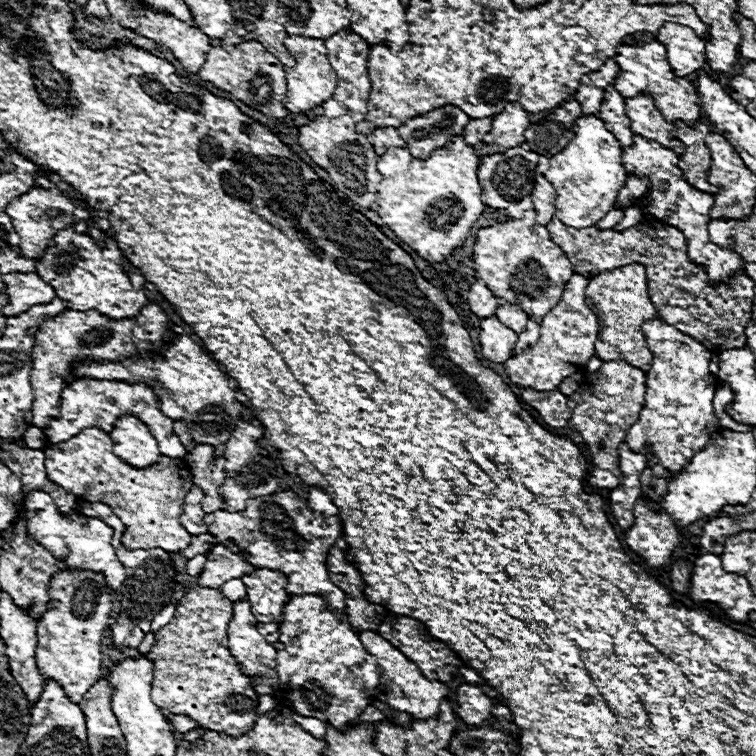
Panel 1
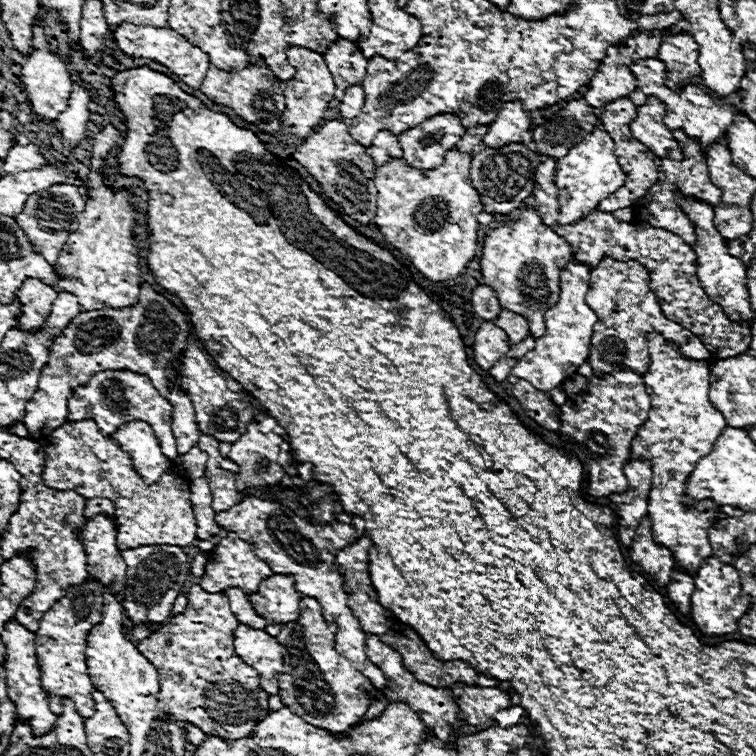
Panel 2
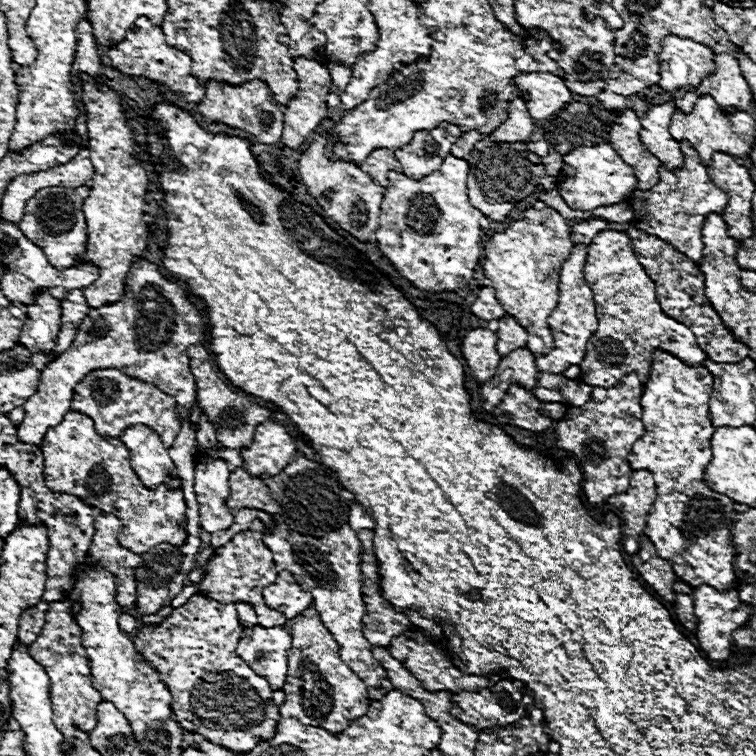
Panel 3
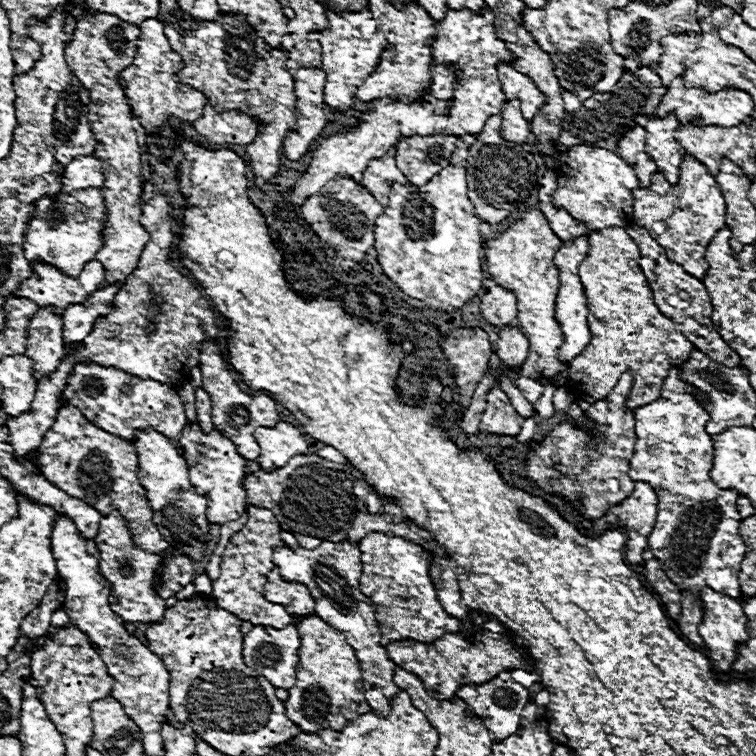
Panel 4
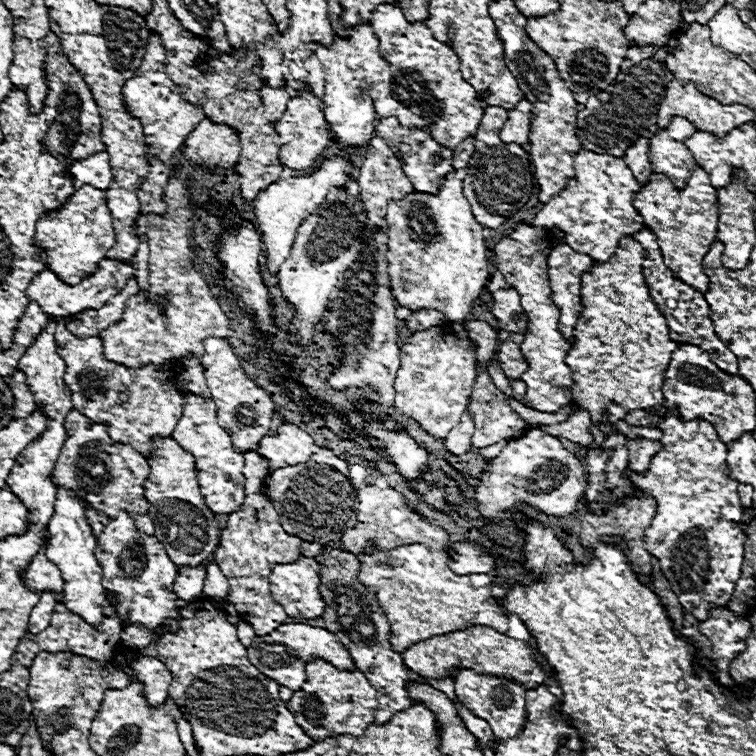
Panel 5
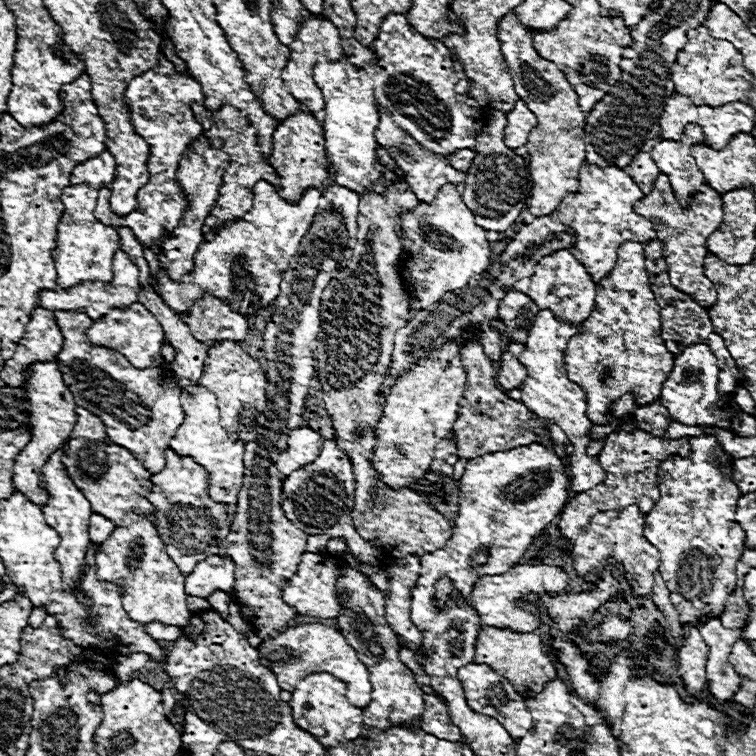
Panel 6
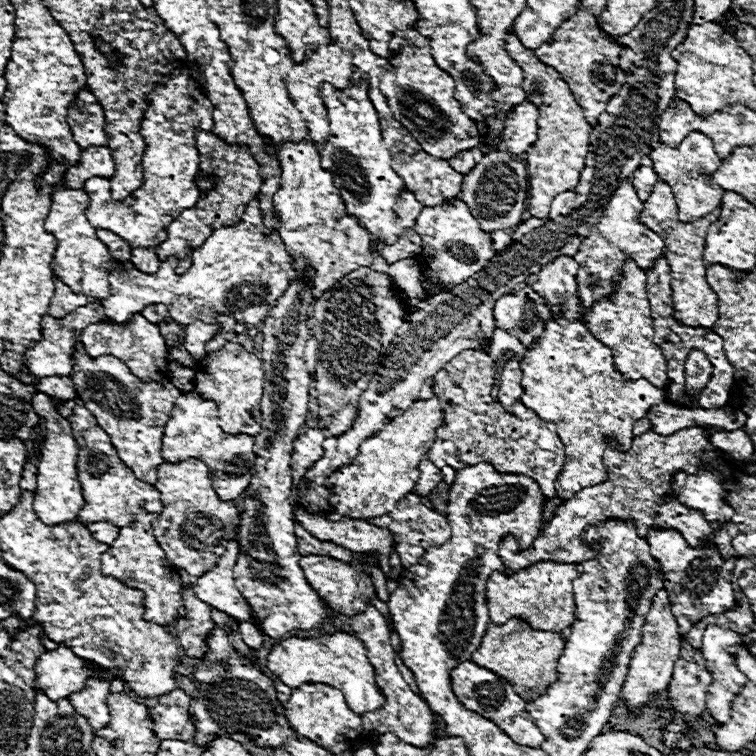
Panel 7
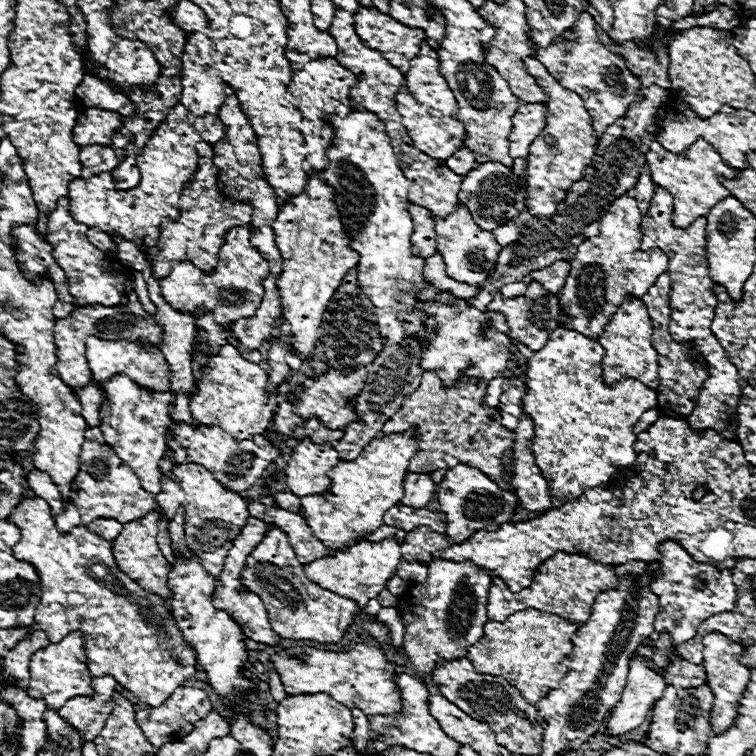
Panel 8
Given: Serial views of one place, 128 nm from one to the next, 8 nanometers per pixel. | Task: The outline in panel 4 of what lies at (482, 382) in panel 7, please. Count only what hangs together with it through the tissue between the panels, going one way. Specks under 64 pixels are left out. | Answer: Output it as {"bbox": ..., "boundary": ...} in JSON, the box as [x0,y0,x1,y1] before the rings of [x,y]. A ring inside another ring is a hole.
{"bbox":[480,388,526,436],"boundary":[[[494,388],[494,390],[490,390],[486,402],[488,402],[488,408],[486,408],[482,422],[480,422],[482,432],[510,434],[510,436],[520,434],[526,418],[514,410],[506,392],[502,392],[500,388]]]}

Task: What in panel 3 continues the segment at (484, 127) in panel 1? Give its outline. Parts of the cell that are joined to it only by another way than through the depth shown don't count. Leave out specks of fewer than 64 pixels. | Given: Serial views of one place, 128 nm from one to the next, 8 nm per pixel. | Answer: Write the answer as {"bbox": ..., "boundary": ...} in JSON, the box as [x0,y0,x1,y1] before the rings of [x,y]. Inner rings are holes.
{"bbox":[452,132,484,160],"boundary":[[[480,132],[462,134],[462,136],[458,138],[458,142],[452,146],[452,154],[456,154],[456,156],[468,160],[468,158],[470,158],[470,152],[472,152],[472,148],[474,148],[474,144],[476,144],[480,138],[484,138]]]}

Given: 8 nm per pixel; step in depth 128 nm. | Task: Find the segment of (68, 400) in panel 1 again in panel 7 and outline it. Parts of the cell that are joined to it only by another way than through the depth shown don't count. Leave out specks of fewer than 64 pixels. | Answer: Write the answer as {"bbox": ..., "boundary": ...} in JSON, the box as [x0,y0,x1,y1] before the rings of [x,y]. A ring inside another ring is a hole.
{"bbox":[50,278,182,484],"boundary":[[[56,278],[56,294],[52,296],[52,306],[50,306],[50,314],[54,318],[64,318],[68,316],[72,310],[88,304],[92,298],[84,296],[84,294],[74,294],[66,284],[62,284]],[[76,340],[74,356],[72,356],[72,372],[70,380],[76,384],[76,390],[80,392],[80,400],[84,406],[96,416],[100,426],[106,430],[106,434],[112,440],[112,446],[116,446],[120,458],[136,470],[138,478],[144,478],[144,482],[156,484],[156,470],[164,462],[162,458],[162,436],[164,426],[170,420],[170,412],[176,406],[178,396],[182,394],[170,380],[162,382],[144,382],[136,378],[128,366],[112,356],[100,356],[90,358],[82,346],[82,340]]]}

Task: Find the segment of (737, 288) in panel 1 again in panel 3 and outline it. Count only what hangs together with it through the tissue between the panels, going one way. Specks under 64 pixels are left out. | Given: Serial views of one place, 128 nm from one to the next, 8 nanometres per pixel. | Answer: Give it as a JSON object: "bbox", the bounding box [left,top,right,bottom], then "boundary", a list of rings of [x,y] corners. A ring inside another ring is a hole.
{"bbox":[570,218,750,362],"boundary":[[[590,218],[590,220],[574,224],[570,228],[570,238],[574,244],[588,246],[588,242],[592,242],[592,238],[602,230],[618,230],[618,232],[624,232],[628,238],[632,238],[632,246],[634,246],[634,254],[636,254],[638,262],[642,262],[642,266],[644,266],[644,270],[648,270],[648,276],[652,278],[652,282],[656,282],[656,296],[660,298],[660,306],[664,306],[664,312],[670,318],[684,322],[696,334],[698,346],[708,354],[710,360],[740,362],[740,358],[748,356],[750,348],[734,338],[730,328],[724,326],[722,318],[708,302],[708,298],[704,294],[704,274],[700,272],[700,266],[696,266],[688,256],[684,256],[672,244],[660,240],[654,234],[638,230],[634,224],[616,224],[616,222],[608,222],[608,220],[600,220],[600,218]]]}

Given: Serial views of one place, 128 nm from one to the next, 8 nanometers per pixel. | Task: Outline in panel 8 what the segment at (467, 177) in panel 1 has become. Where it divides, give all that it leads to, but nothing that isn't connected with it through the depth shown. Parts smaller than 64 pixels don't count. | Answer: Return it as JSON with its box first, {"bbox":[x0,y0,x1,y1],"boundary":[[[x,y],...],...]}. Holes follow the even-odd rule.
{"bbox":[430,204,500,286],"boundary":[[[460,204],[454,212],[450,212],[446,218],[438,218],[430,214],[434,220],[434,230],[436,230],[436,250],[440,252],[444,264],[446,264],[446,274],[458,282],[466,282],[472,286],[480,286],[488,272],[496,264],[496,254],[500,252],[500,244],[496,242],[492,232],[480,230],[480,226],[472,220],[468,208]]]}

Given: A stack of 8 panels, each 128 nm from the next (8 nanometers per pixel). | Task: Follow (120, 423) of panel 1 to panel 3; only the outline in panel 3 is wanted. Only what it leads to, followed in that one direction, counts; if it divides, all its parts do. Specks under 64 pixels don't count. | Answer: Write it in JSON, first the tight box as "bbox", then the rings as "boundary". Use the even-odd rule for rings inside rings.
{"bbox":[120,426,182,490],"boundary":[[[130,426],[120,434],[120,440],[130,450],[130,462],[136,470],[138,478],[154,490],[160,482],[168,482],[168,486],[182,486],[176,480],[176,466],[168,456],[168,450],[160,442],[160,436],[148,426]]]}

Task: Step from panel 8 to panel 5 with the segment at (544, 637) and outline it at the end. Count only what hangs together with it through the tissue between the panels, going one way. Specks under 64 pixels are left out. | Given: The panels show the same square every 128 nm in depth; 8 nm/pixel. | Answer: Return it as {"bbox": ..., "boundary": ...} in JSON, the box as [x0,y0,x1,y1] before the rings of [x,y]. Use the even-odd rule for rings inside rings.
{"bbox":[402,626,546,690],"boundary":[[[472,626],[468,630],[416,642],[414,646],[402,652],[402,658],[408,670],[428,680],[448,678],[448,670],[454,666],[458,666],[460,670],[476,670],[476,674],[494,674],[494,676],[506,674],[508,678],[516,678],[518,682],[522,682],[526,690],[536,688],[546,678],[546,670],[540,668],[540,664],[534,660],[528,642],[514,640],[488,626]]]}

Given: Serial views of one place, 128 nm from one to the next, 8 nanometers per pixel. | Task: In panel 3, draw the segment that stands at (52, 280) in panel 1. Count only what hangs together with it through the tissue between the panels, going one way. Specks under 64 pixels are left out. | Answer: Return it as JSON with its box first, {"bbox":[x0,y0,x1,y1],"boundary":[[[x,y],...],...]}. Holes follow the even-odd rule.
{"bbox":[80,74,148,308],"boundary":[[[82,74],[84,94],[82,102],[88,116],[88,150],[94,166],[94,178],[90,186],[90,196],[84,200],[82,210],[86,214],[86,252],[80,258],[82,264],[90,262],[98,266],[100,278],[82,290],[86,304],[98,308],[102,304],[118,302],[126,290],[126,274],[130,272],[134,260],[144,254],[148,246],[148,226],[144,222],[144,196],[148,192],[146,170],[134,158],[132,128],[128,126],[120,98],[114,90],[104,84],[88,82]]]}

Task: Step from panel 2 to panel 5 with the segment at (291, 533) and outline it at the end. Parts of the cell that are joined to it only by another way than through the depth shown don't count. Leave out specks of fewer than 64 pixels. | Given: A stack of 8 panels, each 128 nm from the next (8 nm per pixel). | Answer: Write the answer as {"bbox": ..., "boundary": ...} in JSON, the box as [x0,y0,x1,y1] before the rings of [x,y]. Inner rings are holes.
{"bbox":[314,546,416,724],"boundary":[[[326,546],[320,554],[314,556],[314,560],[320,564],[320,596],[324,598],[324,628],[338,636],[338,640],[348,648],[354,664],[358,670],[368,674],[368,680],[372,686],[376,686],[376,724],[386,724],[392,714],[406,710],[408,706],[416,704],[406,688],[404,682],[412,680],[412,672],[402,662],[402,656],[392,650],[390,646],[390,622],[386,614],[382,612],[376,596],[372,596],[364,584],[358,582],[360,562],[356,554],[340,548]]]}

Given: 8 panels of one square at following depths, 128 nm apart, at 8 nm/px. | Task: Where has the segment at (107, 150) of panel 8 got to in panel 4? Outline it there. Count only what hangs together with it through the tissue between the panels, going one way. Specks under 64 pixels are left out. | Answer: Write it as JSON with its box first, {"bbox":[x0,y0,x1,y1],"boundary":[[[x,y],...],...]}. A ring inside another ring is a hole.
{"bbox":[62,156,104,192],"boundary":[[[92,156],[74,158],[62,176],[62,192],[74,192],[84,188],[100,188],[104,184],[104,172],[100,170],[100,162]]]}

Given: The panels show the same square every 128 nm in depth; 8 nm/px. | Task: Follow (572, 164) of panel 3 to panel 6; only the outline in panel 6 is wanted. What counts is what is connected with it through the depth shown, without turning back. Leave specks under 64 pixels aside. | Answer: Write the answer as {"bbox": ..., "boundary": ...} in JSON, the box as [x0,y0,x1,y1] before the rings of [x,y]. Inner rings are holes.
{"bbox":[556,162,656,282],"boundary":[[[582,162],[580,166],[580,188],[572,194],[566,194],[556,208],[558,218],[564,226],[574,230],[576,244],[572,246],[572,254],[592,274],[592,280],[598,282],[604,278],[616,264],[618,244],[632,240],[632,242],[650,242],[656,238],[656,228],[652,222],[642,218],[632,210],[632,204],[640,200],[644,194],[638,184],[618,166],[600,168],[596,164]]]}

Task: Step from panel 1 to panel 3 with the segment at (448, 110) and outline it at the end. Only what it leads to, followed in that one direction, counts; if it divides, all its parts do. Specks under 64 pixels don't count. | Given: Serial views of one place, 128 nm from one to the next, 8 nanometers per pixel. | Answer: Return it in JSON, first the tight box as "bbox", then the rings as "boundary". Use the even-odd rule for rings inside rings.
{"bbox":[396,122,460,178],"boundary":[[[442,122],[434,130],[418,130],[406,146],[396,150],[396,158],[400,160],[404,174],[410,178],[420,178],[442,166],[452,144],[460,136],[460,128],[450,122]]]}

